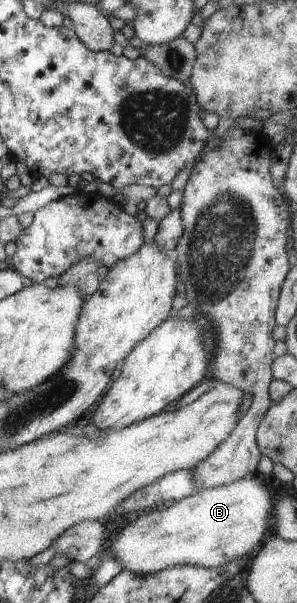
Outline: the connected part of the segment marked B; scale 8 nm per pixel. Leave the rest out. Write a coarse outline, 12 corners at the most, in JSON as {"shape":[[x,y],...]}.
{"shape":[[251,476],[152,506],[109,533],[124,571],[218,568],[268,536]]}

